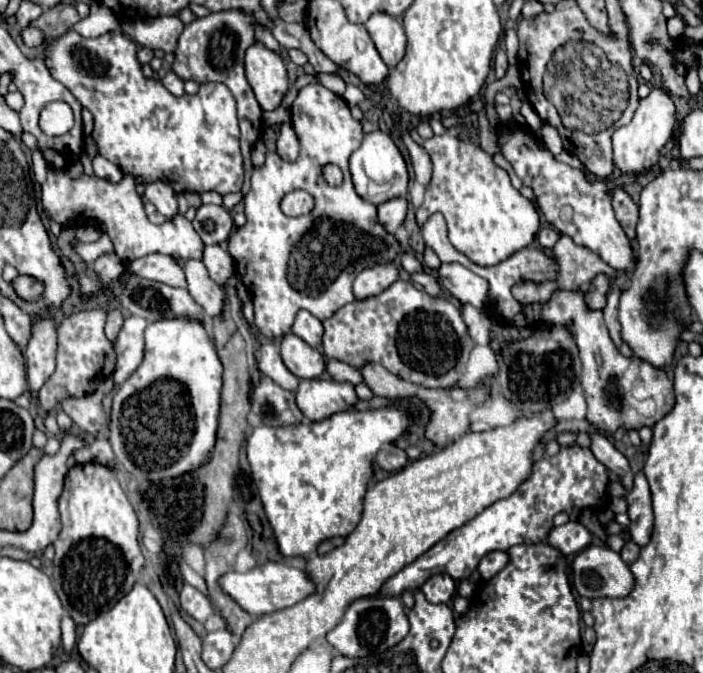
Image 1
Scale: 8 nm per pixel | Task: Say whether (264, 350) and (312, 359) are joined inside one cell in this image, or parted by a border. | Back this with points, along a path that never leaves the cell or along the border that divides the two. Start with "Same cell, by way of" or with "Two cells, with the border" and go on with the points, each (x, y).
Two cells, with the border (279, 344), (281, 357), (286, 368), (300, 379)

